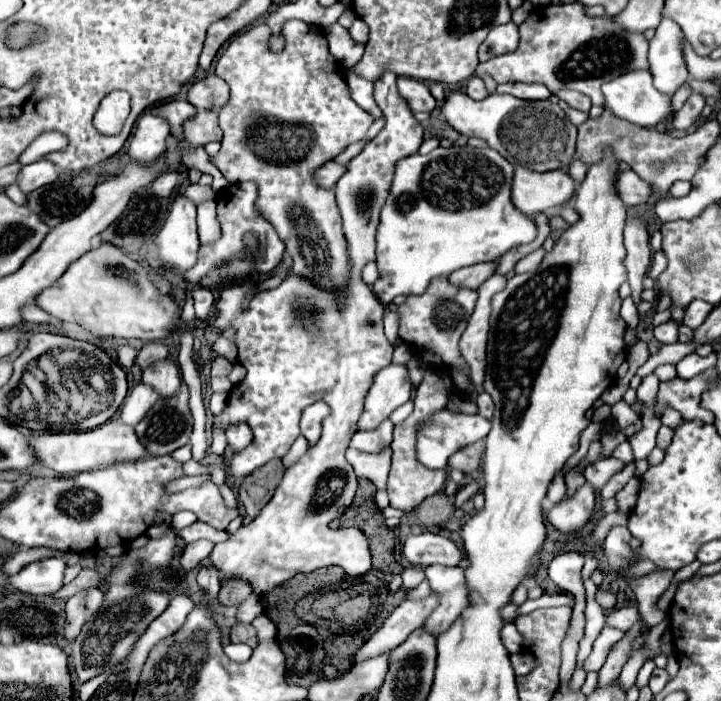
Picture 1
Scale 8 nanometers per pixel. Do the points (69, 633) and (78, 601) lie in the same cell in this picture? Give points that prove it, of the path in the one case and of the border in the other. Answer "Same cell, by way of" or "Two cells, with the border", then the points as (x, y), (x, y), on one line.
Same cell, by way of (72, 629)

